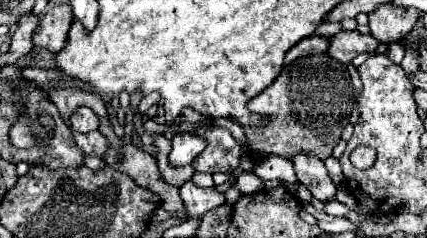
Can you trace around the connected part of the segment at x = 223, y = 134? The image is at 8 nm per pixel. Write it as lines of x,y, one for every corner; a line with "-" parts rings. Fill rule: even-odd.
211,126
199,128
195,130
195,134
207,140
207,148
193,162
193,168
197,172
231,172
239,166
243,150
229,130

